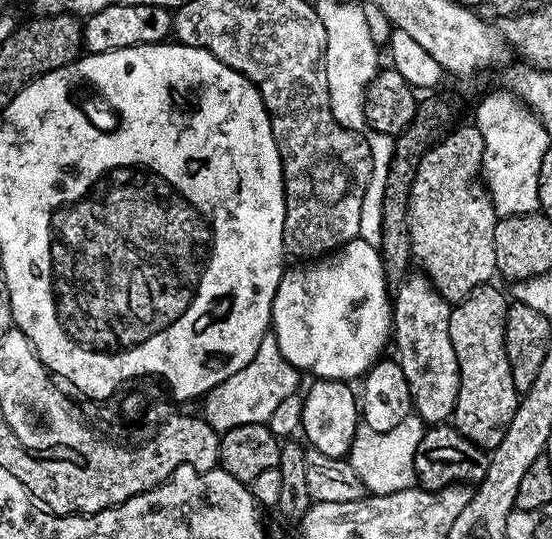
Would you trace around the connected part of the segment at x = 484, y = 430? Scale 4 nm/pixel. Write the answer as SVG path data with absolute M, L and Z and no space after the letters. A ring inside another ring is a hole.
M495 285L473 289L471 296L452 306L449 317L449 341L453 341L453 353L457 353L459 366L459 392L453 426L465 438L473 440L478 447L484 449L494 449L501 445L501 437L505 437L505 429L509 429L509 421L513 421L521 398L521 392L513 385L513 373L509 369L509 357L505 353L505 317L509 299L504 292L503 295Z

